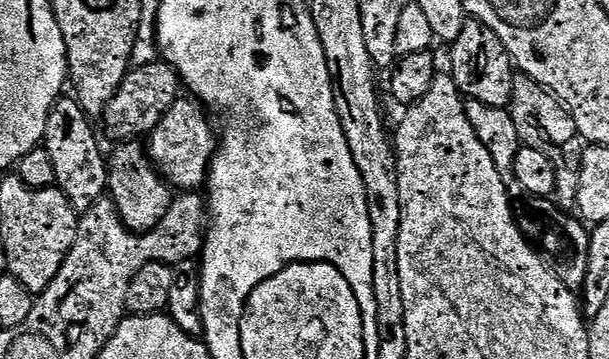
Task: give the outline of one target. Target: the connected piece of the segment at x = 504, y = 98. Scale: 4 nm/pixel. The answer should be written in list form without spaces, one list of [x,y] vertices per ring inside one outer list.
[[[468,18],[464,22],[461,33],[450,44],[451,79],[450,82],[459,91],[460,96],[468,100],[475,99],[485,106],[506,108],[511,101],[513,81],[517,71],[507,54],[505,45],[484,23],[477,19]]]

